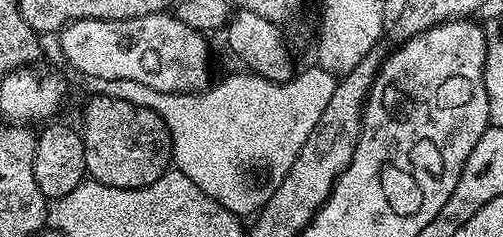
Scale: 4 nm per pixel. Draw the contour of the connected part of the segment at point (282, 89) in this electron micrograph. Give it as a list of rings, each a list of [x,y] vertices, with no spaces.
[[[311,65],[308,71],[301,70],[287,83],[274,83],[263,76],[252,73],[231,75],[219,84],[208,86],[202,91],[190,93],[165,93],[157,89],[149,89],[149,85],[141,85],[141,81],[105,81],[98,80],[97,91],[101,95],[111,95],[131,102],[134,106],[148,107],[157,112],[167,126],[170,135],[170,158],[174,170],[179,171],[201,193],[213,197],[217,205],[229,209],[229,213],[240,217],[254,216],[262,208],[265,199],[253,188],[247,187],[247,174],[262,163],[276,163],[280,172],[288,171],[301,153],[301,145],[309,141],[309,133],[321,121],[321,113],[329,106],[333,98],[337,77],[317,65]]]

